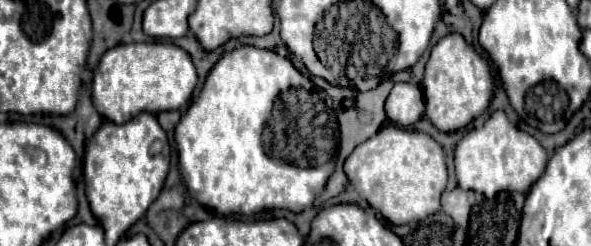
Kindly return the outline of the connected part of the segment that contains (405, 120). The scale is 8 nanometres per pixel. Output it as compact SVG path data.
M396 83L386 99L386 115L398 127L410 127L424 115L424 95L418 85Z

